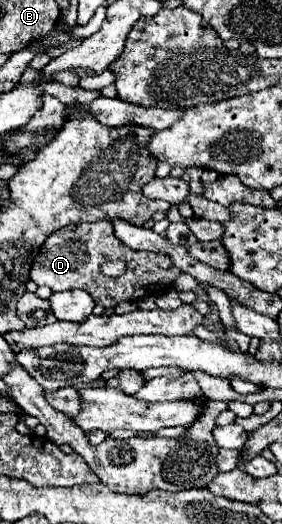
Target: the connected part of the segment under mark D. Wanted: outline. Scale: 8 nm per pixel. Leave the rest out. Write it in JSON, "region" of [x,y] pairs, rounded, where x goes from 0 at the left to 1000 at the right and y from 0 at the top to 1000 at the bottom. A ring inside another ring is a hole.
{"region":[[[348,420],[326,427],[262,427],[213,435],[191,443],[149,469],[149,481],[121,492],[106,531],[135,546],[177,546],[191,557],[284,550],[326,561],[333,576],[362,588],[404,588],[440,573],[489,576],[496,569],[546,565],[546,557],[589,553],[631,527],[645,523],[638,511],[617,511],[589,485],[560,481],[496,481],[447,473],[397,443],[383,420]],[[433,496],[447,515],[433,527],[397,531],[362,523],[355,508],[376,500]]]}

